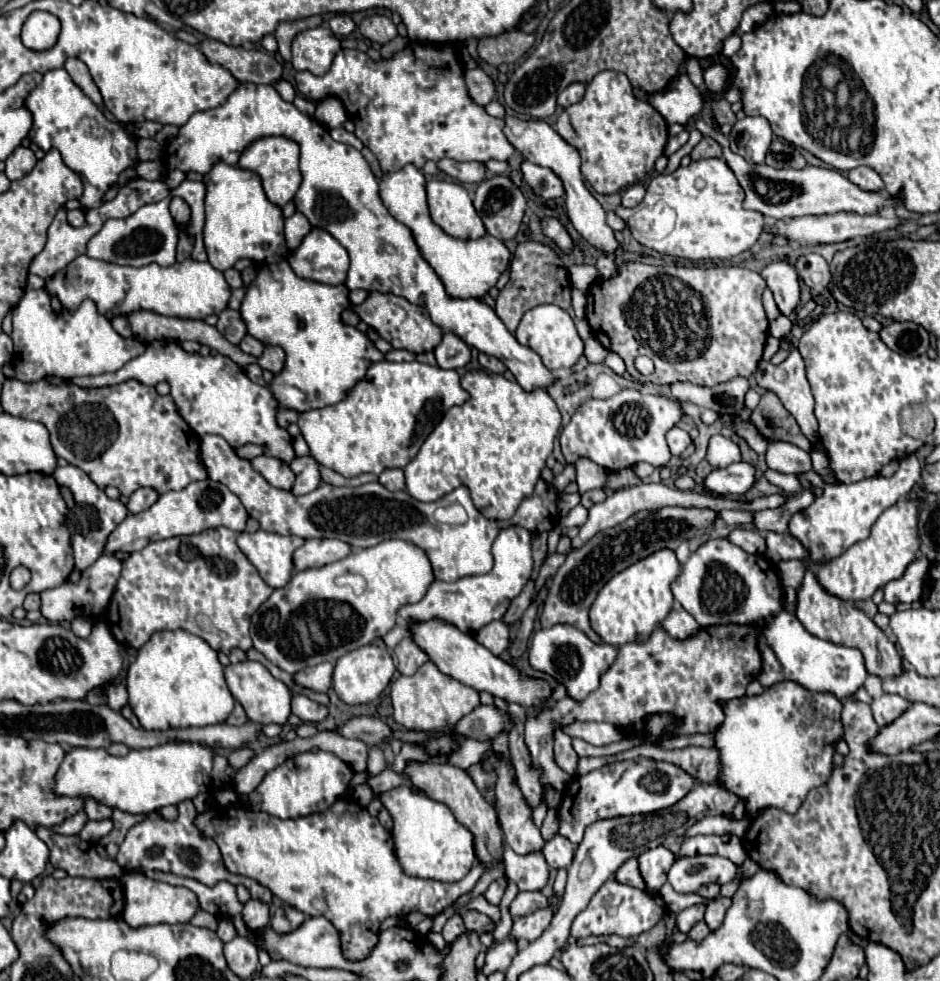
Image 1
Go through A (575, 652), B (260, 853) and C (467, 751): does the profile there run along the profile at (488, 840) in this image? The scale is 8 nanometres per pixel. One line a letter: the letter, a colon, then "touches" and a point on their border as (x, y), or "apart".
A: apart
B: touches (483, 865)
C: touches (457, 767)

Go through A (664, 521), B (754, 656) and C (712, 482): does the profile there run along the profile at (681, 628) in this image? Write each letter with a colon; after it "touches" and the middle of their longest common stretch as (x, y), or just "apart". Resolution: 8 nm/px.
A: apart
B: touches (676, 637)
C: apart

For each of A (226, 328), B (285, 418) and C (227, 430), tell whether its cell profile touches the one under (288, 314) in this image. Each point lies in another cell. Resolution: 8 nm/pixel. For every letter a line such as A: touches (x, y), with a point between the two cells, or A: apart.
A: touches (243, 321)
B: touches (290, 408)
C: touches (274, 395)

